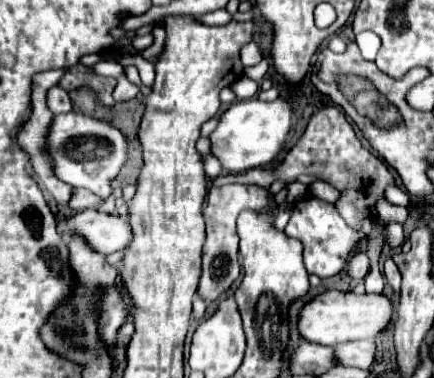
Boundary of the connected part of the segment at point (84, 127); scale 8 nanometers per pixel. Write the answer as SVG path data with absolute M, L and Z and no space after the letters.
M84 113L56 115L50 131L50 155L54 159L56 175L72 187L84 187L106 199L112 193L110 183L116 179L126 163L126 137L112 123L102 119L90 119Z

